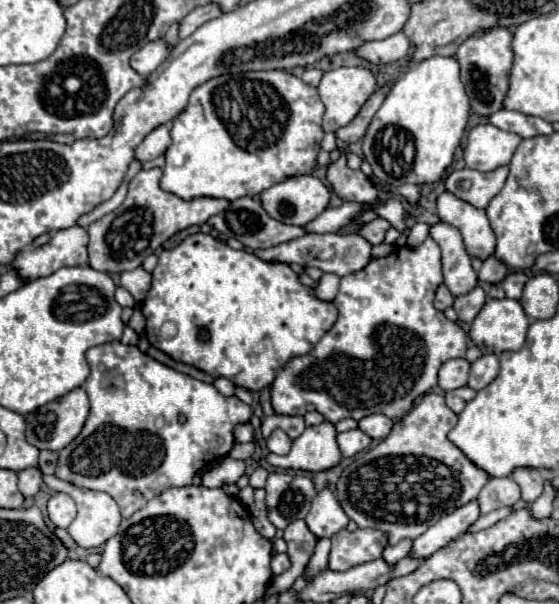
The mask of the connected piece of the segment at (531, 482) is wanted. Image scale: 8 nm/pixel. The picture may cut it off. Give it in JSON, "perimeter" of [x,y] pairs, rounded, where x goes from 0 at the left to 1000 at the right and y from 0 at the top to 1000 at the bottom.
{"perimeter":[[[928,775],[918,781],[914,788],[928,808],[932,808],[932,825],[943,831],[943,834],[953,834],[968,815],[971,815],[971,785],[968,778],[950,778],[950,775]]]}

